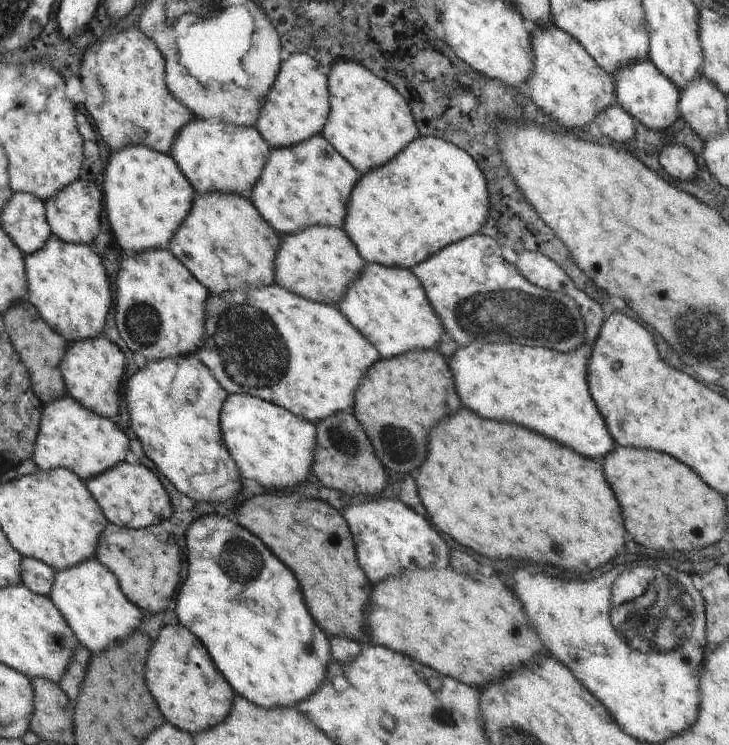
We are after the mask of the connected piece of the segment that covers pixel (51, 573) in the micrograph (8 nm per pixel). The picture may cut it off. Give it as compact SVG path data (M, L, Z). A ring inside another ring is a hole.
M23 557L20 568L22 584L30 592L48 597L55 583L55 570L30 557Z

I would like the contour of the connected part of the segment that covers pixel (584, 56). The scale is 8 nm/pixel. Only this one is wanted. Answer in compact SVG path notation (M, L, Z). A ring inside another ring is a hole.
M554 24L537 25L531 32L534 70L527 80L531 100L542 112L568 128L584 128L597 115L617 104L614 76L609 75L567 32Z

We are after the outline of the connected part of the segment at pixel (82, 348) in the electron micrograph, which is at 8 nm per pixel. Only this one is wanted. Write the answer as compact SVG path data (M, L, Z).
M98 336L70 343L59 365L68 396L98 416L113 419L118 414L120 386L125 385L124 373L128 369L124 353L113 342Z

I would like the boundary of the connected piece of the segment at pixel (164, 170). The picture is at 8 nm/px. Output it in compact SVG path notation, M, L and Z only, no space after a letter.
M126 144L119 151L110 153L103 187L104 209L107 212L112 232L124 254L156 249L168 251L171 238L187 219L196 194L170 154L159 153L144 145Z

